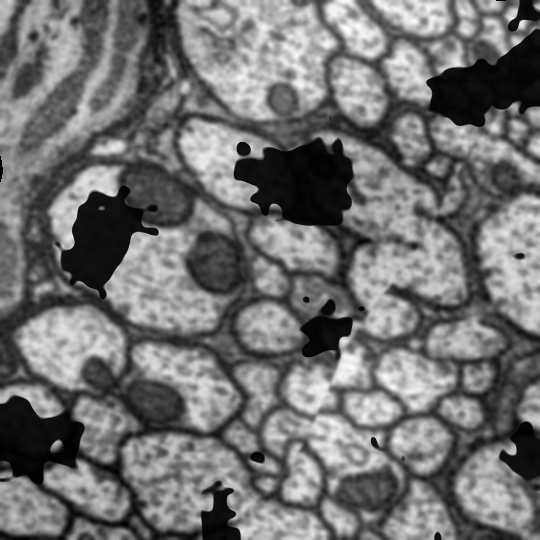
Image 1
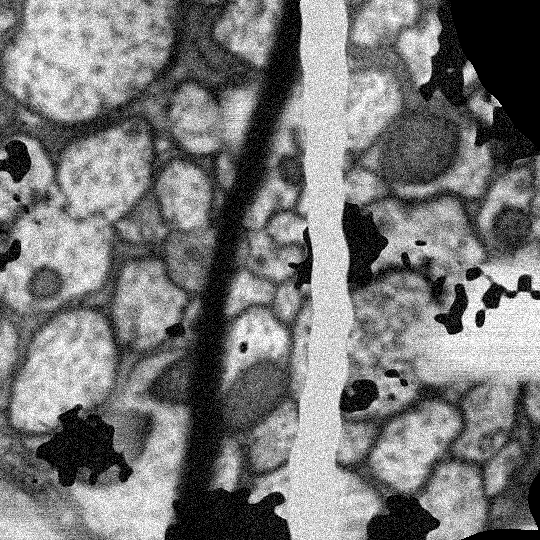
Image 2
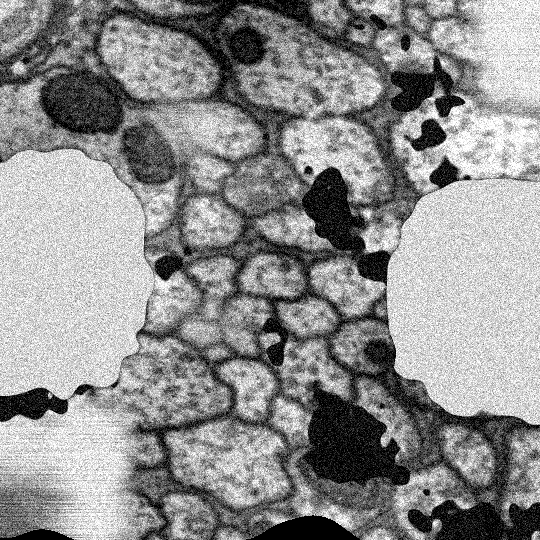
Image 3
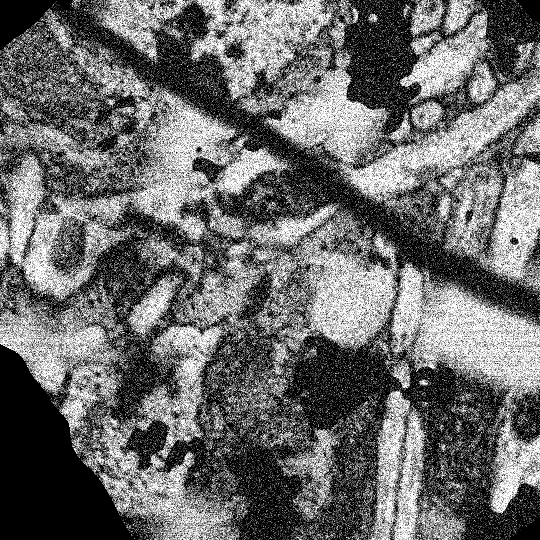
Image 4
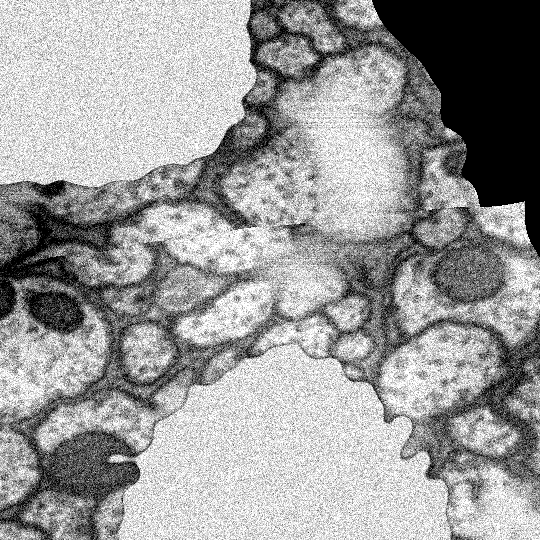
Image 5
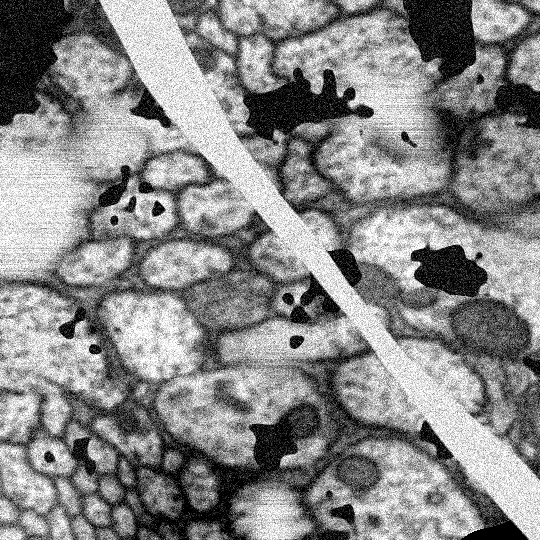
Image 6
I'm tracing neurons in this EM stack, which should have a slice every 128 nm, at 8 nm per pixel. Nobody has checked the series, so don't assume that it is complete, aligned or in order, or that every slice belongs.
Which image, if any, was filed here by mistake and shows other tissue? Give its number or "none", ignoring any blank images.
4

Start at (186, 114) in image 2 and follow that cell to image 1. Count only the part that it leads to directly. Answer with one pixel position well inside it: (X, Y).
(467, 340)

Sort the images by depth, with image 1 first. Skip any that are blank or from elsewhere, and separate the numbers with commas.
1, 6, 2, 3, 5

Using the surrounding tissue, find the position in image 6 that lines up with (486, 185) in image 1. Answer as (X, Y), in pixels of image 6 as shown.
(137, 412)

